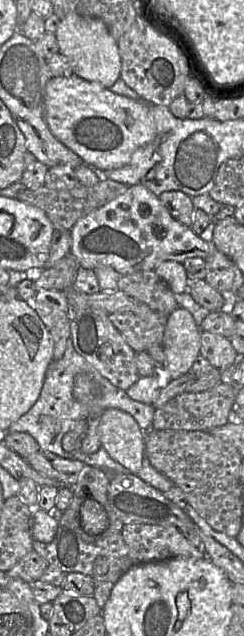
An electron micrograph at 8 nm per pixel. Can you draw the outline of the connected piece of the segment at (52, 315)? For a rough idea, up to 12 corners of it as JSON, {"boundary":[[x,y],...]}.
{"boundary":[[40,289],[28,303],[49,330],[69,315],[64,291]]}

